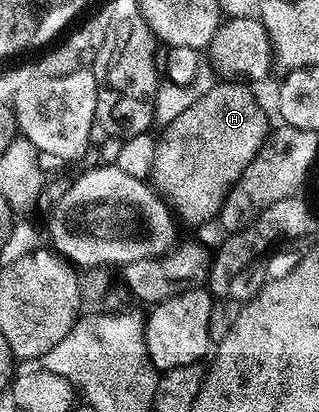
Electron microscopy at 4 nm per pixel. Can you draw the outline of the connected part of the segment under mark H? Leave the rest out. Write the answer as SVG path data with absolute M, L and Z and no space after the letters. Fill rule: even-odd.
M240 81L219 82L192 106L165 126L163 137L157 142L155 161L150 177L153 186L160 190L175 214L183 221L202 223L221 214L229 190L247 165L254 159L260 147L270 134L268 117L255 95Z

